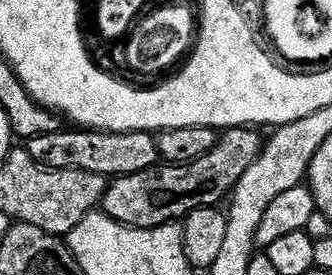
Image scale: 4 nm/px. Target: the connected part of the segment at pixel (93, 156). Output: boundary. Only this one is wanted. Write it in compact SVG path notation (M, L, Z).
M61 128L52 134L27 139L28 155L39 166L50 170L84 170L104 175L105 179L121 178L134 172L146 172L160 162L155 137L147 130L110 134L106 130Z

